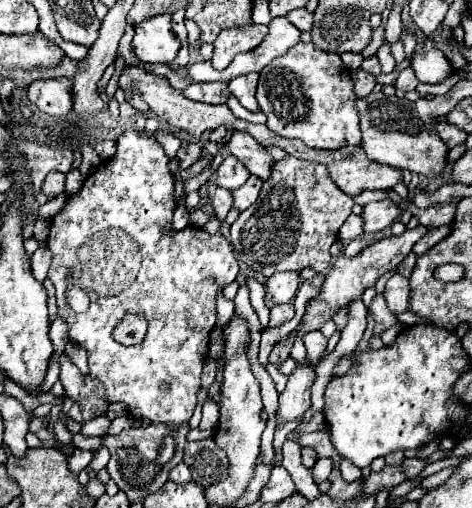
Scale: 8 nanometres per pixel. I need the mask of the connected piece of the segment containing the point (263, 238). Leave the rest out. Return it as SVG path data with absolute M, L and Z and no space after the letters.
M288 156L286 160L274 164L272 176L264 182L258 202L240 212L238 220L230 226L230 244L236 252L236 258L250 270L260 272L264 278L270 278L274 272L300 272L302 268L314 268L316 272L324 274L332 266L330 246L338 238L338 228L352 214L352 206L352 196L342 194L342 190L328 176L326 166Z

